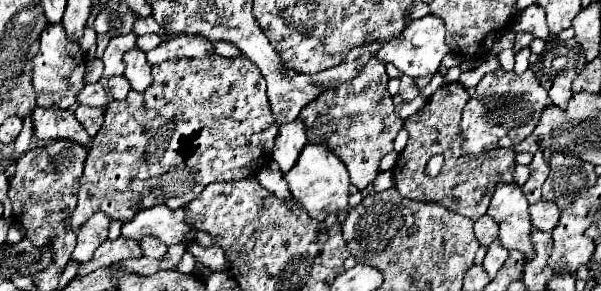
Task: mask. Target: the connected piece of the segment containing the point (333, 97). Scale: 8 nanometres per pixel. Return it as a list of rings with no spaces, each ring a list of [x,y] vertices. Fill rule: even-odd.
[[[371,59],[365,71],[349,81],[341,83],[321,99],[315,99],[301,111],[301,119],[305,119],[307,139],[319,145],[327,145],[347,167],[351,183],[361,191],[379,175],[381,159],[393,151],[393,141],[403,127],[403,119],[395,115],[395,107],[391,101],[391,93],[387,91],[389,77],[385,73],[385,63],[379,59]]]

